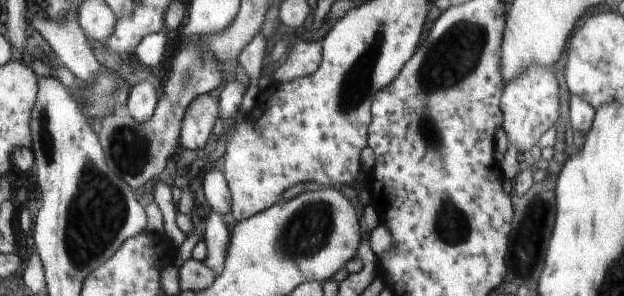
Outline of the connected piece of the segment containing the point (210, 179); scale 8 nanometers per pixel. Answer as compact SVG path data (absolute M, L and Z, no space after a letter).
M213 168L204 175L203 191L210 209L215 213L229 216L232 209L232 197L224 171Z

